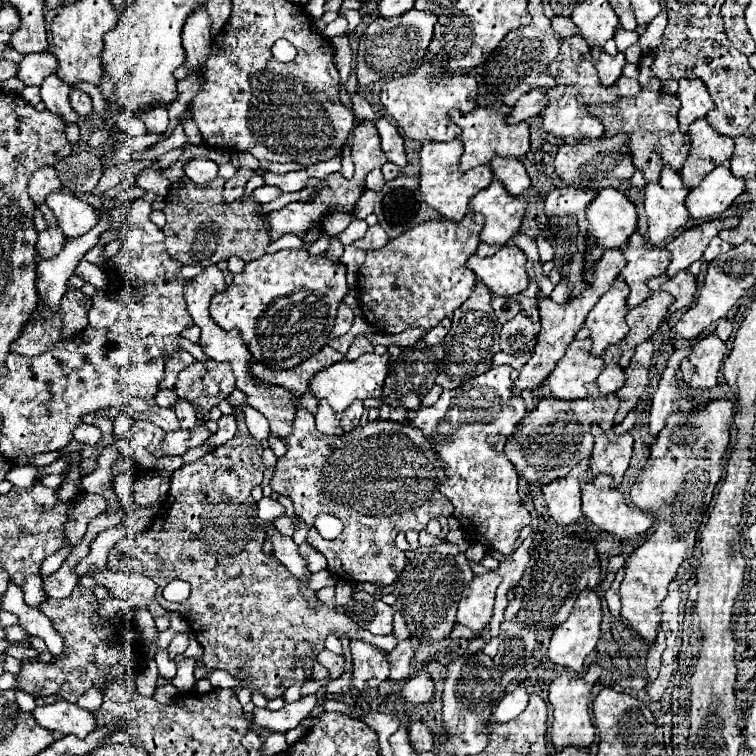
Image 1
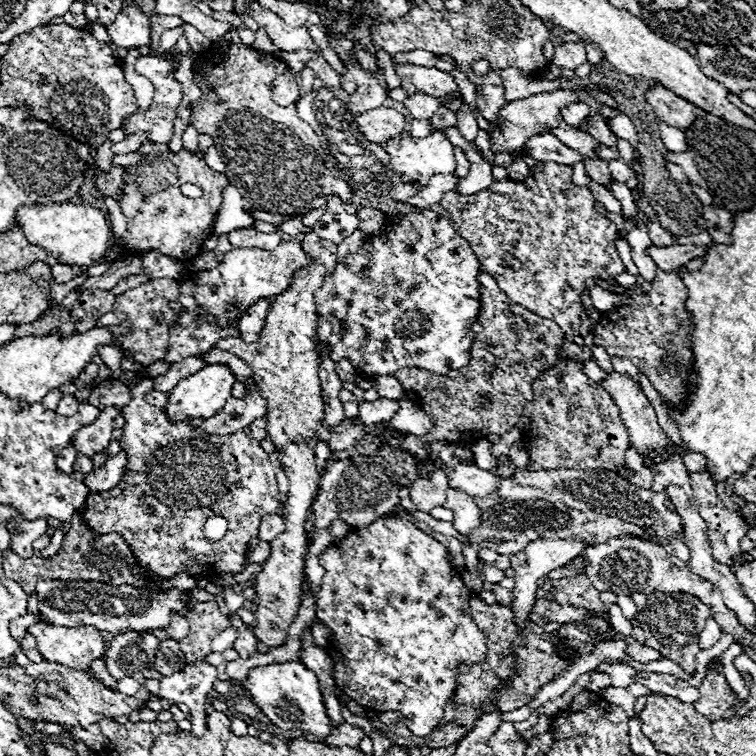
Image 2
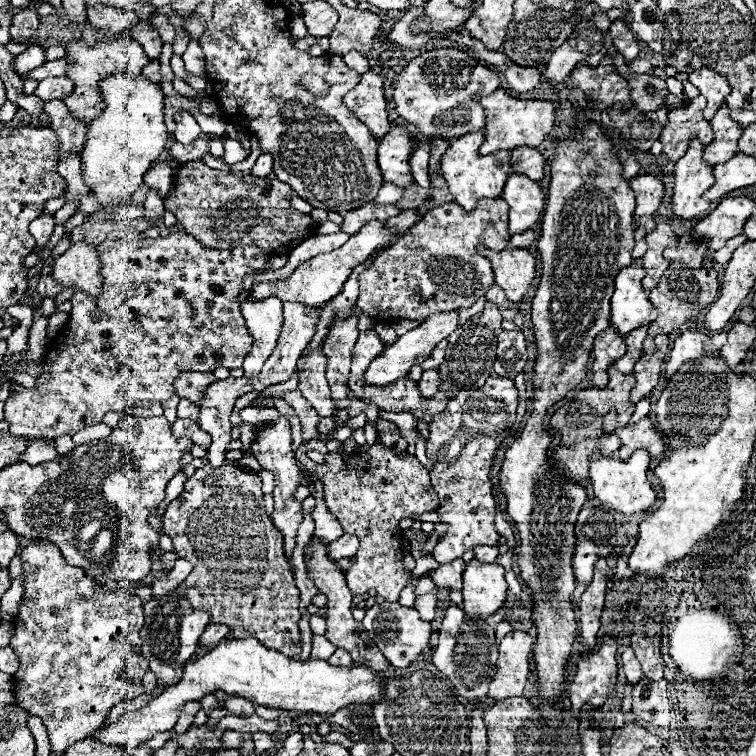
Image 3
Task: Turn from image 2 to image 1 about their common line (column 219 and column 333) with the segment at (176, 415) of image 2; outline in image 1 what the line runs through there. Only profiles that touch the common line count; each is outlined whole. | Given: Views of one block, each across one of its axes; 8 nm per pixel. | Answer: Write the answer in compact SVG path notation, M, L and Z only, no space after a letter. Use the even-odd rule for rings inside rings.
M364 354L358 360L342 360L336 362L328 368L324 368L322 372L318 372L310 384L308 384L308 392L312 392L312 396L320 402L320 400L328 400L328 404L334 408L334 412L344 412L354 400L366 400L366 398L378 398L382 394L382 384L384 378L388 374L388 354L384 356L376 356L376 354Z

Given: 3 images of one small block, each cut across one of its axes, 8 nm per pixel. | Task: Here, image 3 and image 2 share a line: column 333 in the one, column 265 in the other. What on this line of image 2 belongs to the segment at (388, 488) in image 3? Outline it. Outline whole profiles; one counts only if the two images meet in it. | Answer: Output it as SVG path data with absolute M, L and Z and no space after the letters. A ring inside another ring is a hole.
M142 380L132 388L132 400L122 408L126 420L120 446L130 456L126 472L118 482L118 488L88 496L84 514L88 524L100 532L120 532L132 546L136 558L150 568L152 574L172 578L176 572L186 570L192 576L208 576L214 572L240 572L246 566L246 544L258 536L258 526L266 514L284 514L282 502L278 502L276 472L256 438L244 432L230 436L216 436L194 428L192 424L170 424L166 412L150 406L144 400L144 392L152 390L152 380ZM208 516L224 516L228 520L228 532L222 540L208 540L202 534L202 524Z

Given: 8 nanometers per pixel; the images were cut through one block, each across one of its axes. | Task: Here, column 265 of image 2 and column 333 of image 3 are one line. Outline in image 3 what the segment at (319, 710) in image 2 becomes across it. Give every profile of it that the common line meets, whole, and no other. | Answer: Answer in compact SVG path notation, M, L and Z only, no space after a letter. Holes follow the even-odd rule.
M224 638L216 648L212 648L212 652L204 654L202 658L190 660L184 666L184 676L178 684L168 686L148 706L124 714L114 724L104 724L92 736L102 744L116 744L132 750L144 740L152 738L154 734L172 730L184 702L202 700L206 694L212 694L214 690L220 688L226 690L228 694L242 696L266 708L334 714L336 710L352 702L372 704L380 700L384 682L386 678L380 678L376 672L364 666L330 666L326 660L314 660L314 658L300 662L298 658L288 658L276 650L268 650L256 638L244 638L244 640Z

